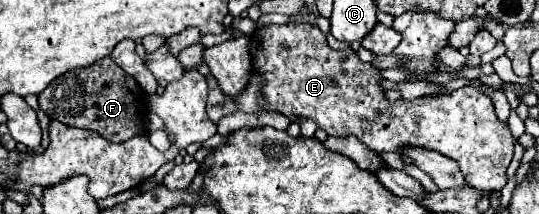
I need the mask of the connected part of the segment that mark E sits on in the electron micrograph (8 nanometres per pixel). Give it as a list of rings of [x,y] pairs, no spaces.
[[[269,24],[257,28],[251,34],[251,58],[253,76],[257,76],[257,80],[261,80],[261,84],[269,88],[269,110],[287,116],[291,122],[309,118],[329,136],[355,136],[377,154],[401,152],[403,146],[421,146],[427,150],[435,150],[443,156],[453,158],[459,164],[465,182],[477,190],[493,192],[501,190],[507,184],[507,168],[511,164],[515,138],[507,122],[501,122],[497,118],[491,98],[485,94],[481,96],[481,92],[471,86],[459,88],[445,96],[423,96],[411,102],[389,102],[379,88],[381,72],[371,64],[361,62],[351,48],[331,50],[327,46],[325,34],[311,24]]]

